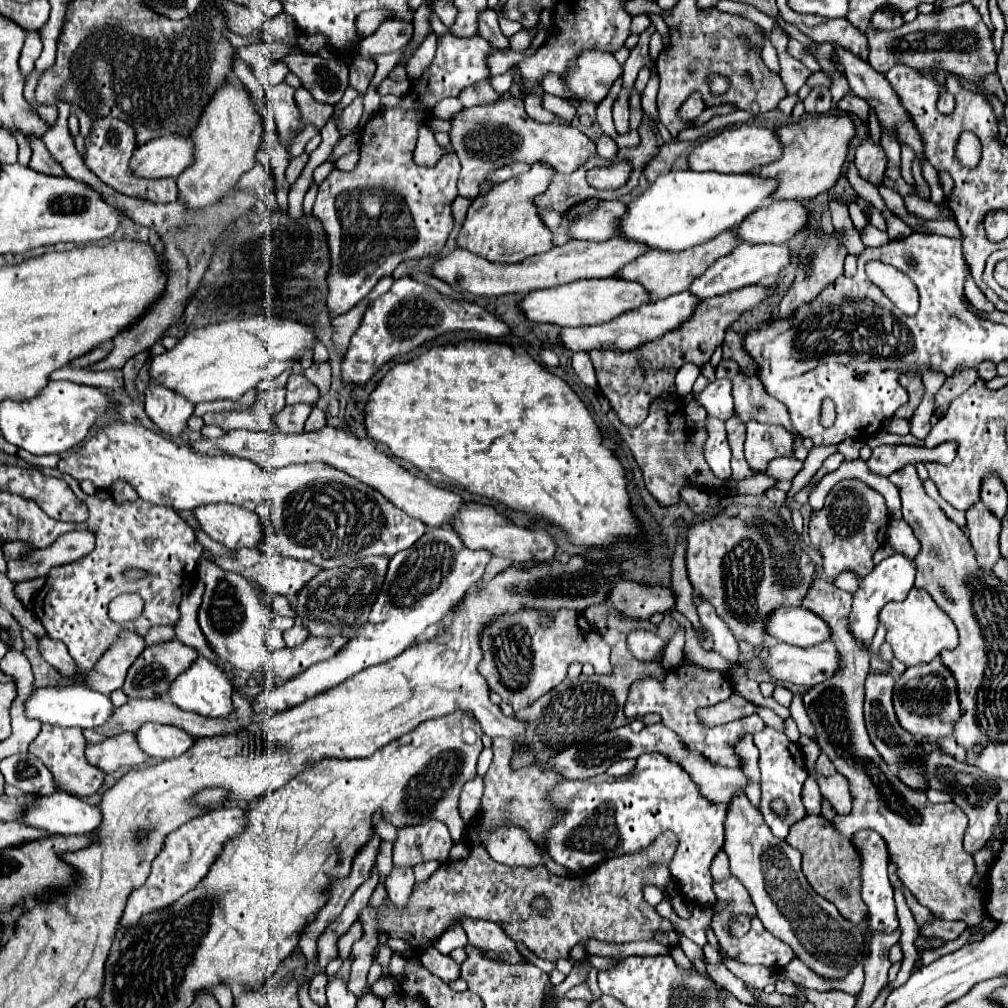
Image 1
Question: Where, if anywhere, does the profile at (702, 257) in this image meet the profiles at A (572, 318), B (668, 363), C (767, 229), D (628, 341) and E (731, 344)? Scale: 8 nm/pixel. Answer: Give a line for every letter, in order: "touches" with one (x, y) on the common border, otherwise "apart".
A: touches (634, 282)
B: apart
C: touches (735, 236)
D: touches (669, 295)
E: apart

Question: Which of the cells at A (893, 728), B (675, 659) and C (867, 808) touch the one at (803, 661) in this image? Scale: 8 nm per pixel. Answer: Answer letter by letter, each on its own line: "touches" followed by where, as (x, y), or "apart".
A: apart
B: apart
C: touches (835, 672)

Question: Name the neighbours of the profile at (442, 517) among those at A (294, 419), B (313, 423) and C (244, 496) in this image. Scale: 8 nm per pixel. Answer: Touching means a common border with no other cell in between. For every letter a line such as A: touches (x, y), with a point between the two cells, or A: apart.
A: touches (290, 433)
B: touches (315, 430)
C: touches (311, 462)

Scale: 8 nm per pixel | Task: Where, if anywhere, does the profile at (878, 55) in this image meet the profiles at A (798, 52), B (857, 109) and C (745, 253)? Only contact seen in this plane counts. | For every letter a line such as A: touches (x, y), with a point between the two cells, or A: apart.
A: apart
B: apart
C: apart

